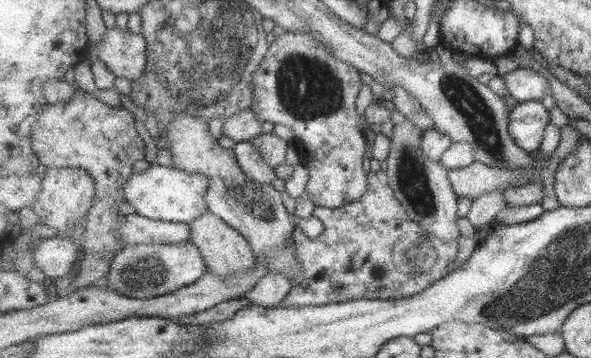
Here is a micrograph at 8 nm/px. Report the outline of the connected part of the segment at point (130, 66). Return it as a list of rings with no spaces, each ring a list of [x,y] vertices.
[[[117,27],[106,29],[93,52],[94,57],[105,62],[117,77],[124,78],[131,84],[139,81],[148,68],[148,42],[143,38],[142,32],[133,33],[129,29],[121,30]]]

